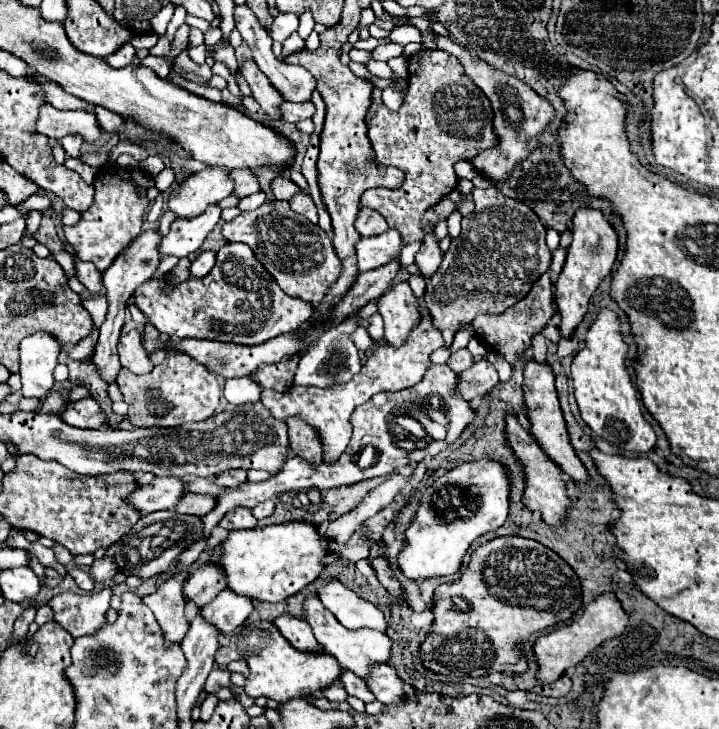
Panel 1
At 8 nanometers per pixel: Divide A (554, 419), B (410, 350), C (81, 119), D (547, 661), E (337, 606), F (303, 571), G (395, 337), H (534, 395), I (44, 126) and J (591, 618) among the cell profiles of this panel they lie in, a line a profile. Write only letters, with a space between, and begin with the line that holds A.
A H
B
C I
D J
E
F
G

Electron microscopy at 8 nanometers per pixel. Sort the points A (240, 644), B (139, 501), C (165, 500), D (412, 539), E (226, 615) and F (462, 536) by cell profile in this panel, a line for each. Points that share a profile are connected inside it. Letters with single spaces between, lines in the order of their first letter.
A
B C
D F
E

